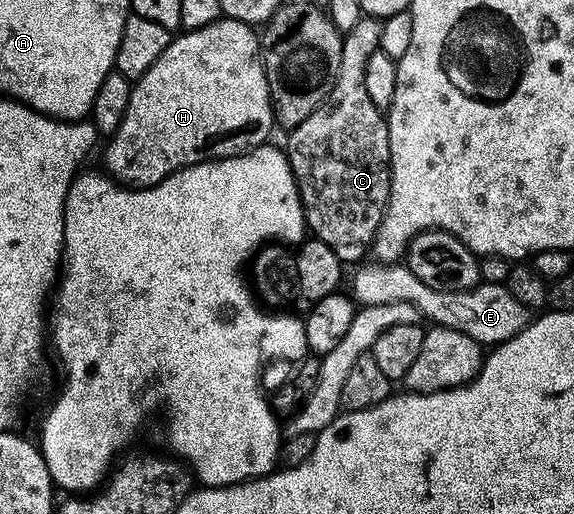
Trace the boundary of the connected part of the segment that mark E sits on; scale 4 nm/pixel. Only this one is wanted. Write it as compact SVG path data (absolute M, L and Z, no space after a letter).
M380 263L367 265L358 267L356 269L358 271L353 278L351 296L356 303L363 306L376 306L377 304L408 302L418 308L424 319L428 318L428 323L453 328L457 332L465 332L465 336L473 336L473 340L477 340L487 348L494 348L500 342L508 342L513 336L520 334L533 318L532 311L528 310L525 304L521 304L521 300L514 298L507 290L506 285L499 282L489 283L484 281L467 291L437 291L435 288L429 288L427 284L423 284L405 264Z

